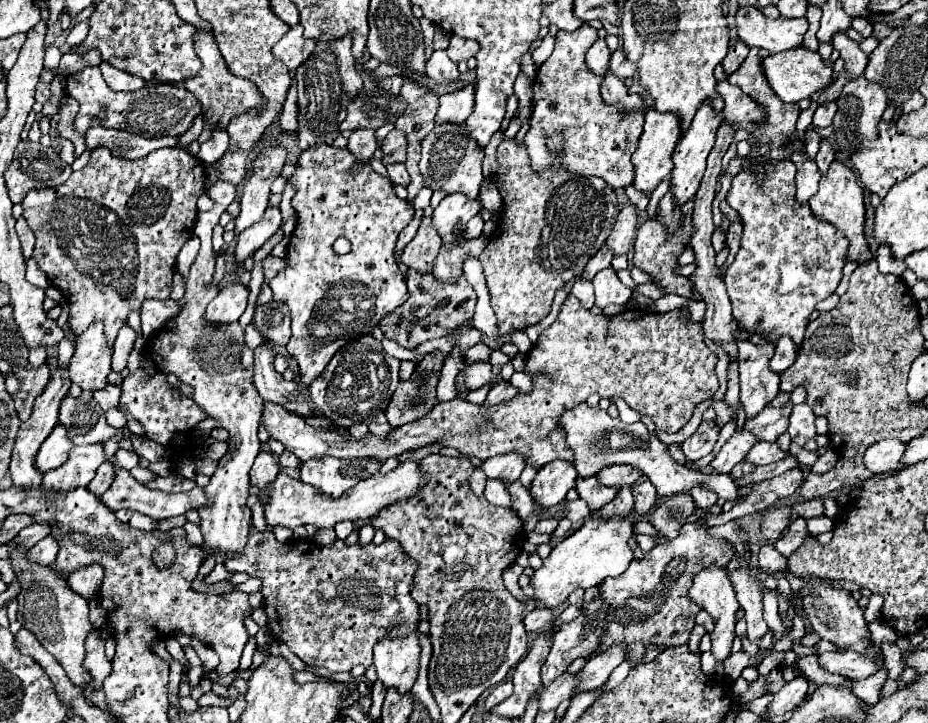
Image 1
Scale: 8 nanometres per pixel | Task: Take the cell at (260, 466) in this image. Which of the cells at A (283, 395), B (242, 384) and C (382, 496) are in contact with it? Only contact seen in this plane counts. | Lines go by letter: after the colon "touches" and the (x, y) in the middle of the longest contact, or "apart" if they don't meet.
A: apart
B: touches (252, 465)
C: touches (267, 485)

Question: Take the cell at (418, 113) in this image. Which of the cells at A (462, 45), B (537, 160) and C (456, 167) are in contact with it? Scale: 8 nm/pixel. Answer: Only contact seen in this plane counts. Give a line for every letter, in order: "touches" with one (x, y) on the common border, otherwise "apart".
A: apart
B: apart
C: touches (420, 154)

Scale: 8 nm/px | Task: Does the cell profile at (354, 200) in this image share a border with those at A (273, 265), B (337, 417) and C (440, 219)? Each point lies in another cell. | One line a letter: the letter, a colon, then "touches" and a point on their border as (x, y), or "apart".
A: touches (281, 271)
B: touches (334, 354)
C: apart

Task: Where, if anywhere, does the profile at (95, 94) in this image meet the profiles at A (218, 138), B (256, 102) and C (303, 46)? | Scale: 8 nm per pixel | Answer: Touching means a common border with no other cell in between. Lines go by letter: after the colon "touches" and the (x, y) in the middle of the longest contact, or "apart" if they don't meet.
A: apart
B: touches (194, 95)
C: apart

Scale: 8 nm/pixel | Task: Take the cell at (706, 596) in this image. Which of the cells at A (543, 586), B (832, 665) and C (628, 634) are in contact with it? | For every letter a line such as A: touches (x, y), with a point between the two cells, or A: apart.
A: apart
B: apart
C: touches (694, 578)

